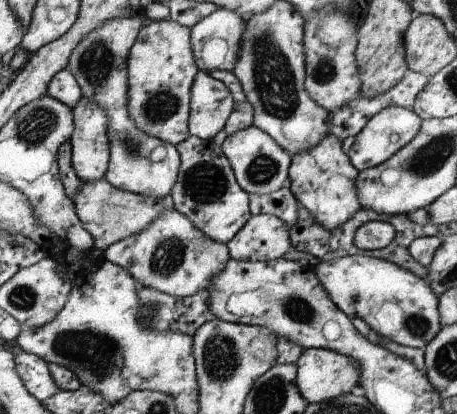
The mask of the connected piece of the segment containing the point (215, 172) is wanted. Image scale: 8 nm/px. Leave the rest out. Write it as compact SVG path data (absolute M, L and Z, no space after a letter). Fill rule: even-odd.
M190 135L177 147L181 152L181 171L170 196L173 206L188 216L206 236L228 245L254 215L250 206L251 194L238 182L223 145Z

